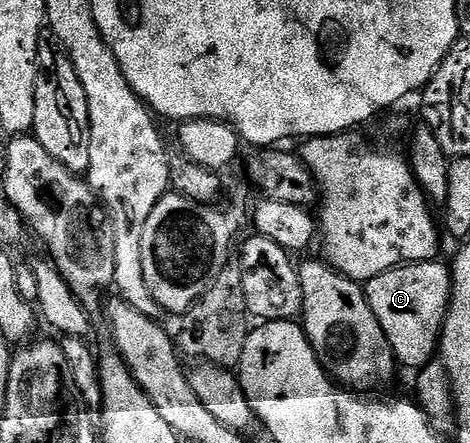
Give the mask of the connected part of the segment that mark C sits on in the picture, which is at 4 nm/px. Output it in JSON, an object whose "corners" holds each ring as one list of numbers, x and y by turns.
{"corners":[[441,259,419,261,416,265,399,265,373,277,364,286,375,319,383,327,397,358,398,366,420,371,433,360,441,342,441,329,449,313,449,298,453,295,453,274]]}

